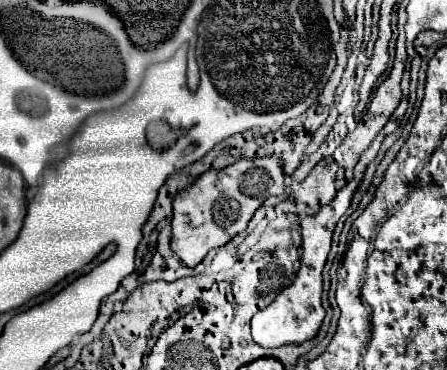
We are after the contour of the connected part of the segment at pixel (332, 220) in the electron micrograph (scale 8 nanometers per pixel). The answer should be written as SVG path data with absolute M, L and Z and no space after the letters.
M374 140L372 146L368 146L368 150L364 152L364 156L360 156L356 168L354 168L354 178L350 184L346 184L344 188L338 190L336 198L320 208L314 216L306 216L300 224L300 234L302 234L302 266L294 278L294 282L284 288L278 298L264 310L260 310L258 314L254 314L252 318L252 338L256 344L264 346L264 348L278 348L284 344L302 344L304 340L310 340L316 336L322 320L324 320L324 308L320 302L322 296L322 268L326 264L326 256L330 252L330 244L332 244L332 230L336 226L336 222L340 220L340 216L348 210L350 200L354 190L358 188L362 174L366 170L366 166L376 158L378 150L380 150L382 140Z

